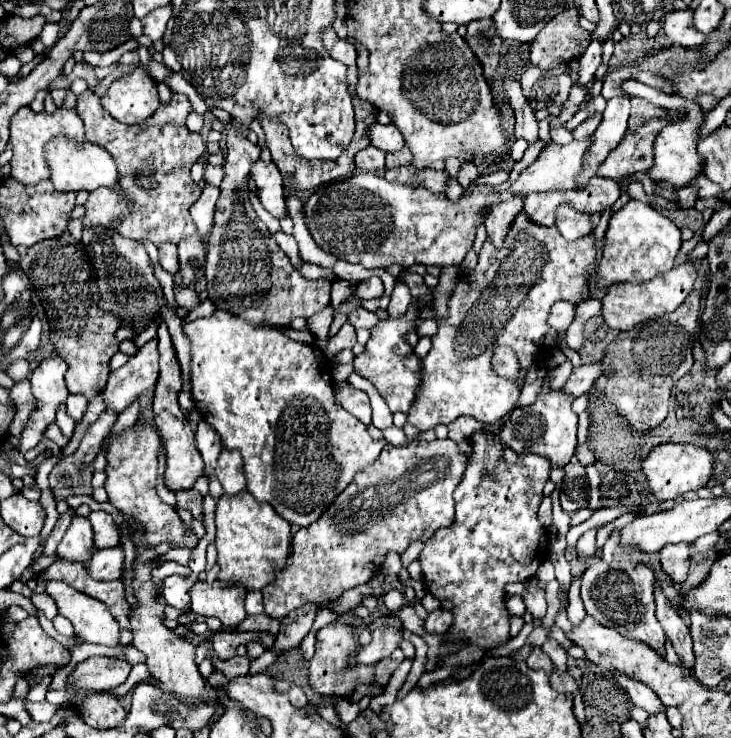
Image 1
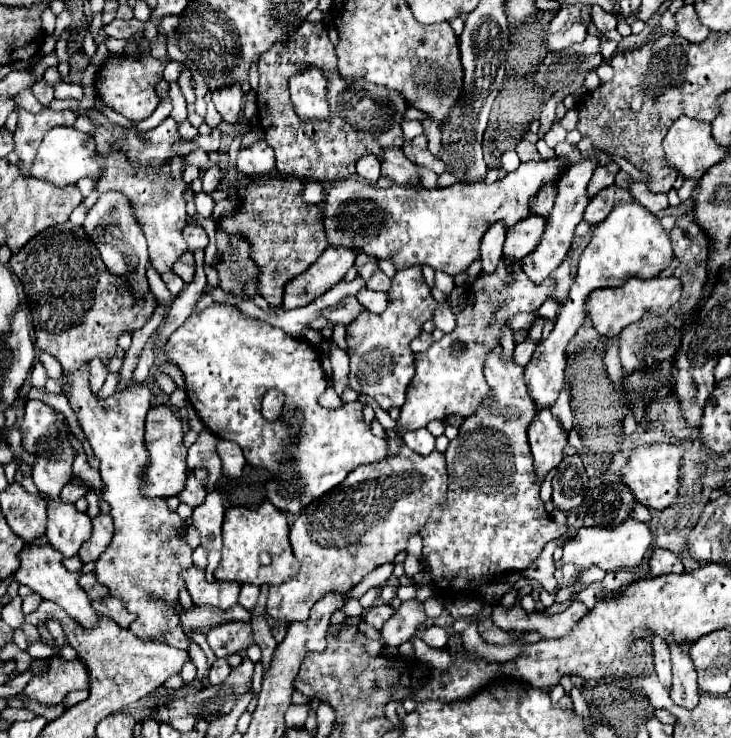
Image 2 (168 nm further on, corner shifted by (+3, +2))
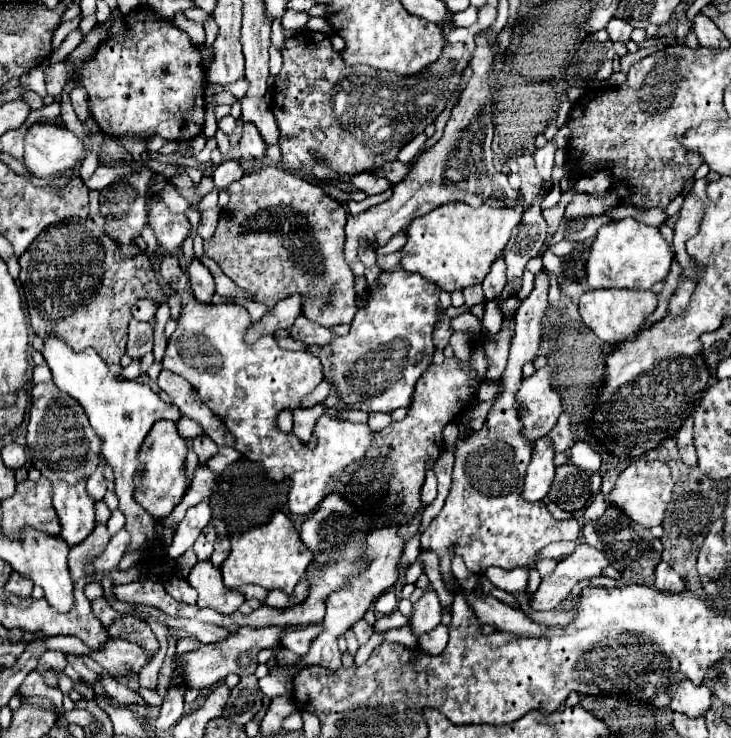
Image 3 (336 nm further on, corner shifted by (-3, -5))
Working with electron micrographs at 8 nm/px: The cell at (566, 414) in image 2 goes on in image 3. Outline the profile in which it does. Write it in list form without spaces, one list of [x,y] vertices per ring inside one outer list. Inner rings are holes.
[[[563,412],[557,426],[549,432],[549,440],[551,440],[551,448],[555,452],[565,452],[573,446],[573,434],[571,434],[571,418]]]

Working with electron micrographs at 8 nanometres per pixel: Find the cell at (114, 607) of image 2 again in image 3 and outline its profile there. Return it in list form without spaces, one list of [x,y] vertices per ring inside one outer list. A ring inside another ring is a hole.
[[[121,616],[121,618],[115,620],[107,630],[111,632],[113,638],[123,638],[123,640],[129,640],[129,642],[139,644],[139,646],[147,652],[149,660],[151,660],[151,658],[157,654],[157,650],[159,650],[157,636],[155,636],[153,630],[149,628],[149,624],[143,622],[143,620],[133,618],[133,616]]]

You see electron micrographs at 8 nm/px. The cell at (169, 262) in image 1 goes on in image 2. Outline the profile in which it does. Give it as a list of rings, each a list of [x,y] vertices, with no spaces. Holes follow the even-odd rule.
[[[185,251],[173,265],[173,273],[179,275],[185,283],[189,283],[193,279],[193,273],[195,273],[195,261],[193,261],[193,255],[189,251]]]

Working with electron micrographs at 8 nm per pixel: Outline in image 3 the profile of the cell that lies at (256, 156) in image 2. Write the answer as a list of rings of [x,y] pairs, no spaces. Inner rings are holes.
[[[247,122],[243,124],[243,132],[241,132],[241,140],[239,140],[239,150],[243,160],[265,160],[265,142],[259,134],[259,130],[255,128],[255,124]]]

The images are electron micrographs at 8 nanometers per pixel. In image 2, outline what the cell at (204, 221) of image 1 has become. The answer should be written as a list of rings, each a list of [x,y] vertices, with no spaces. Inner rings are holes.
[[[211,165],[205,173],[203,173],[203,193],[211,195],[217,187],[219,187],[219,181],[221,181],[221,171],[219,171],[219,165]]]

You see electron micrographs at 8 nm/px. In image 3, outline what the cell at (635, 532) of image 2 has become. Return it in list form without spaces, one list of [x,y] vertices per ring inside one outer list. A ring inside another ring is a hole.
[[[579,544],[571,558],[559,562],[555,570],[543,576],[537,592],[531,596],[533,610],[555,610],[561,600],[569,596],[573,586],[585,578],[601,576],[601,570],[609,564],[601,550],[589,544]]]

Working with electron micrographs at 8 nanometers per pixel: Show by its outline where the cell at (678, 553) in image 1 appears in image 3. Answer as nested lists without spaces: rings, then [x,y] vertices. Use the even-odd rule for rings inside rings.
[[[659,562],[659,566],[655,568],[655,588],[659,592],[667,592],[667,594],[677,594],[685,590],[685,582],[683,578],[665,562]]]

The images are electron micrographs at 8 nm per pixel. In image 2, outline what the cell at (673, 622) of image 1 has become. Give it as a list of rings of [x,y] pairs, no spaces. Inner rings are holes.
[[[669,635],[669,653],[673,663],[673,687],[671,697],[675,703],[693,709],[699,701],[699,685],[697,673],[691,657],[687,655],[685,643],[677,643],[673,635]]]

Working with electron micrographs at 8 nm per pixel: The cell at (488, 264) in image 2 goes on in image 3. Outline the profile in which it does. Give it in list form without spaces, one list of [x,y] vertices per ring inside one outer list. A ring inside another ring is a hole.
[[[503,258],[495,260],[495,264],[491,266],[491,272],[485,276],[483,280],[483,302],[491,302],[495,298],[501,296],[505,288],[505,264],[503,264]]]

